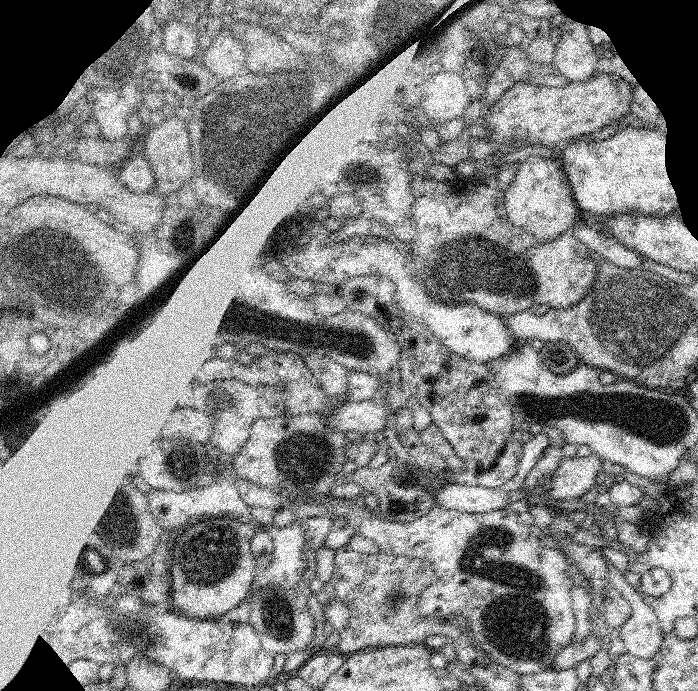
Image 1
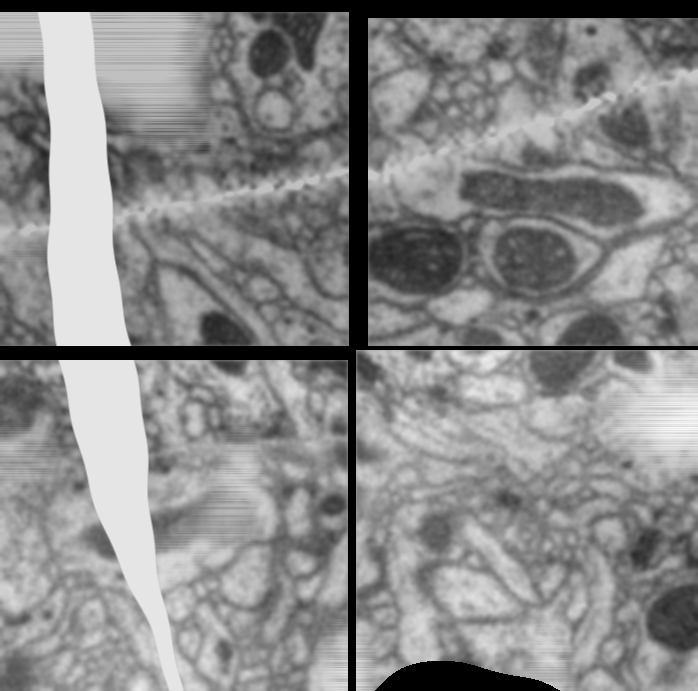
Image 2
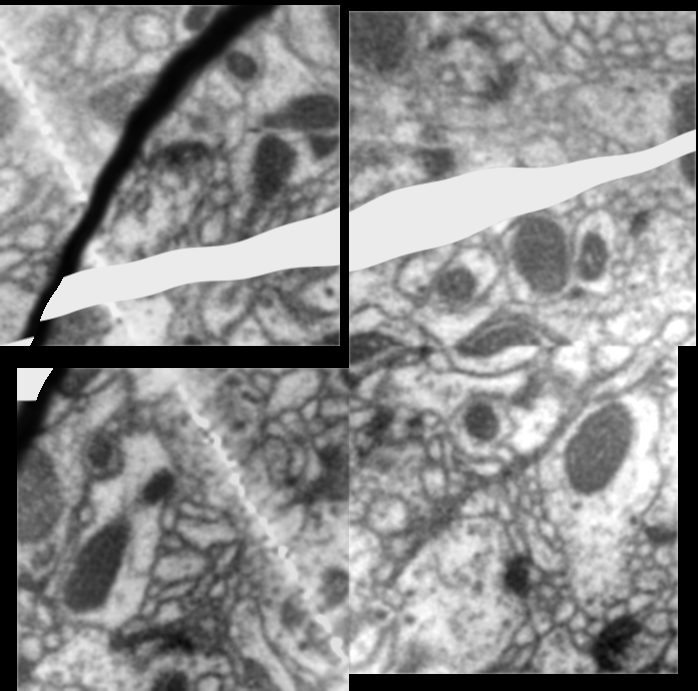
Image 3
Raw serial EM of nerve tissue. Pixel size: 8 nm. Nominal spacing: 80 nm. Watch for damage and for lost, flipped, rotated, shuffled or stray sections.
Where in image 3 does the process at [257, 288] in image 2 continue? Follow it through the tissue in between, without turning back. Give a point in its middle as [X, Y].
[249, 338]

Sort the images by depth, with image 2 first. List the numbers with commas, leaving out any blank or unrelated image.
2, 3, 1

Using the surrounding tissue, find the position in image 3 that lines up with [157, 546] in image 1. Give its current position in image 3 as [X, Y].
[537, 308]

